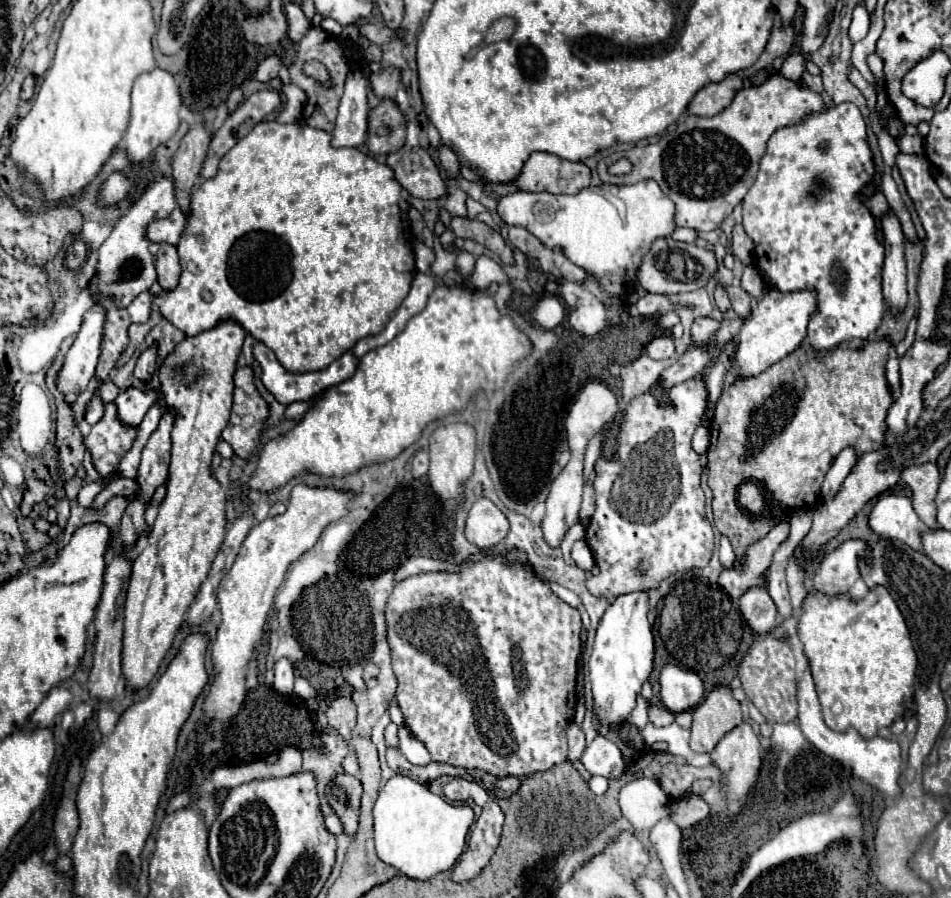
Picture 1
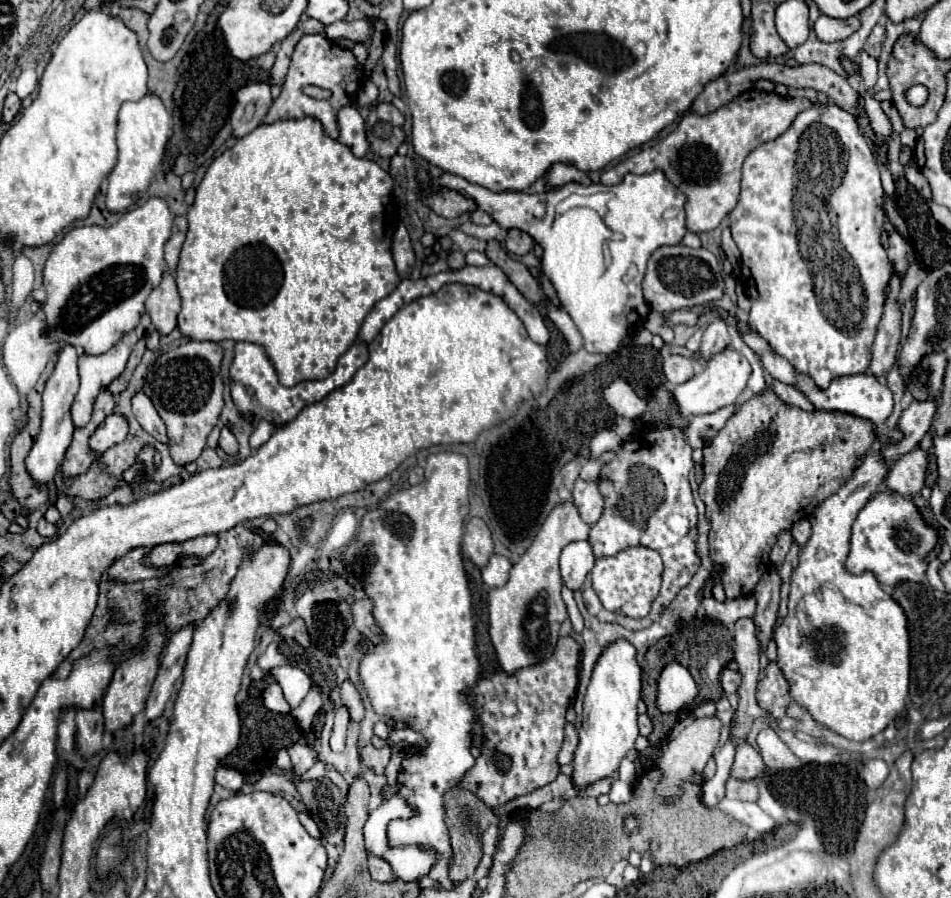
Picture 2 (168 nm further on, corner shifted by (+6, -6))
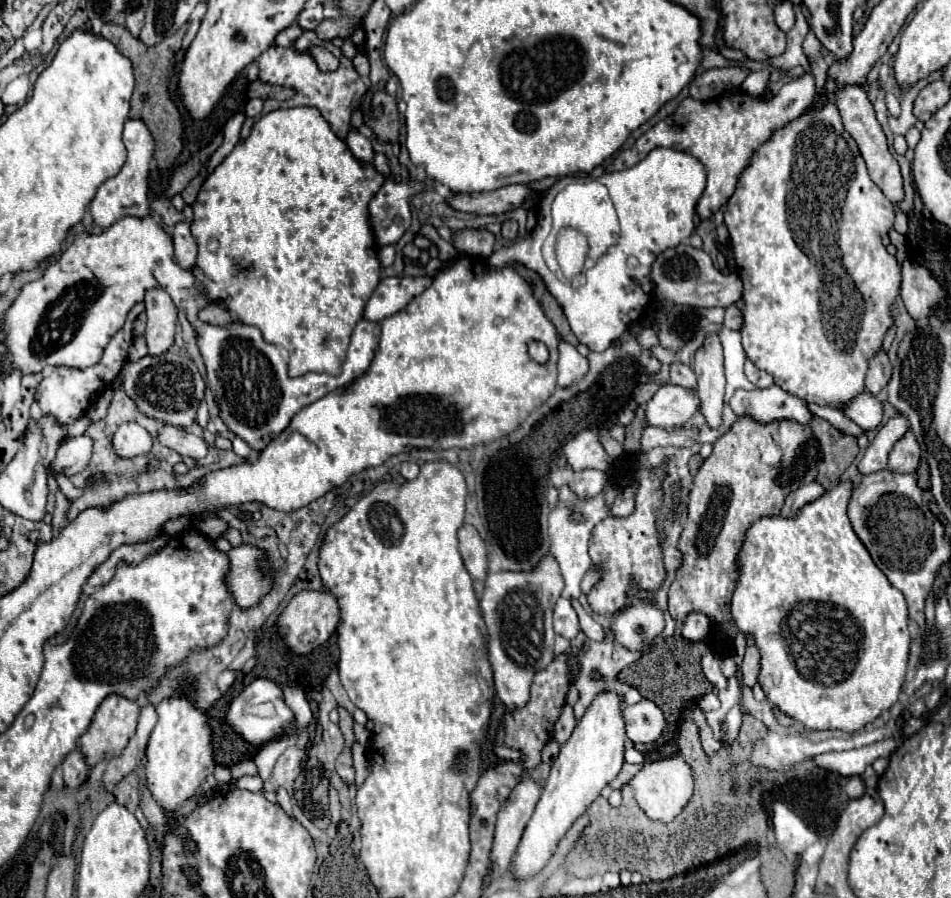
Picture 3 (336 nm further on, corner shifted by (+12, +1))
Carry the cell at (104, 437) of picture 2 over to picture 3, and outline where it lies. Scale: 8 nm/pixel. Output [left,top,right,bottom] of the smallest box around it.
[47,435,93,477]

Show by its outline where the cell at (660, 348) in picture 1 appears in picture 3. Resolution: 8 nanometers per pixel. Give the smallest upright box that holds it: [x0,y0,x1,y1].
[671,363,697,391]

